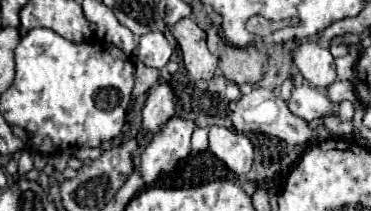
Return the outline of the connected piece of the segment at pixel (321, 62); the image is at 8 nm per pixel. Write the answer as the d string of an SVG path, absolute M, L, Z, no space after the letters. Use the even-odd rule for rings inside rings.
M298 41L292 49L292 61L294 67L298 67L298 71L304 75L304 79L314 87L326 89L330 83L338 79L330 49L318 41Z

